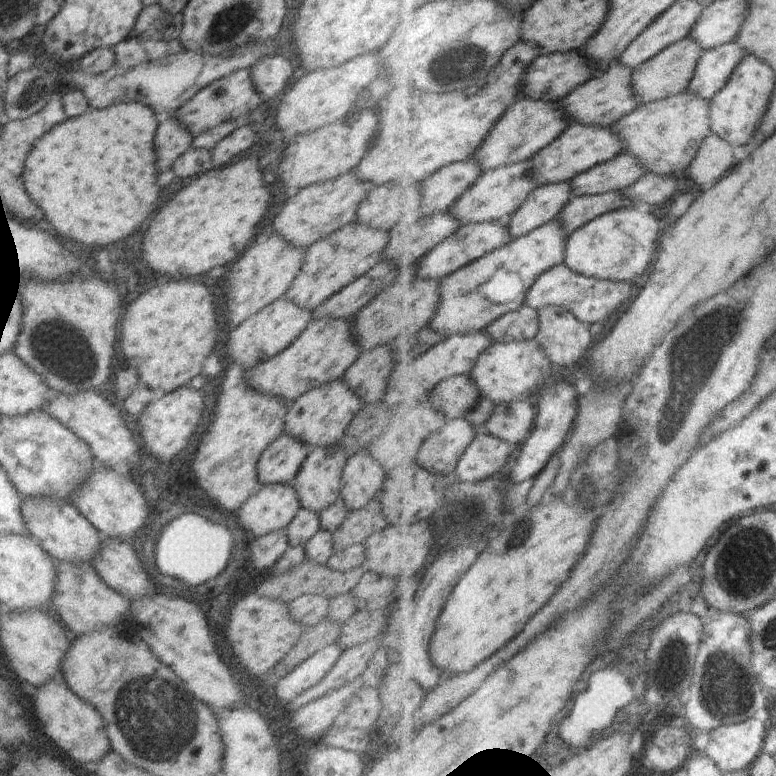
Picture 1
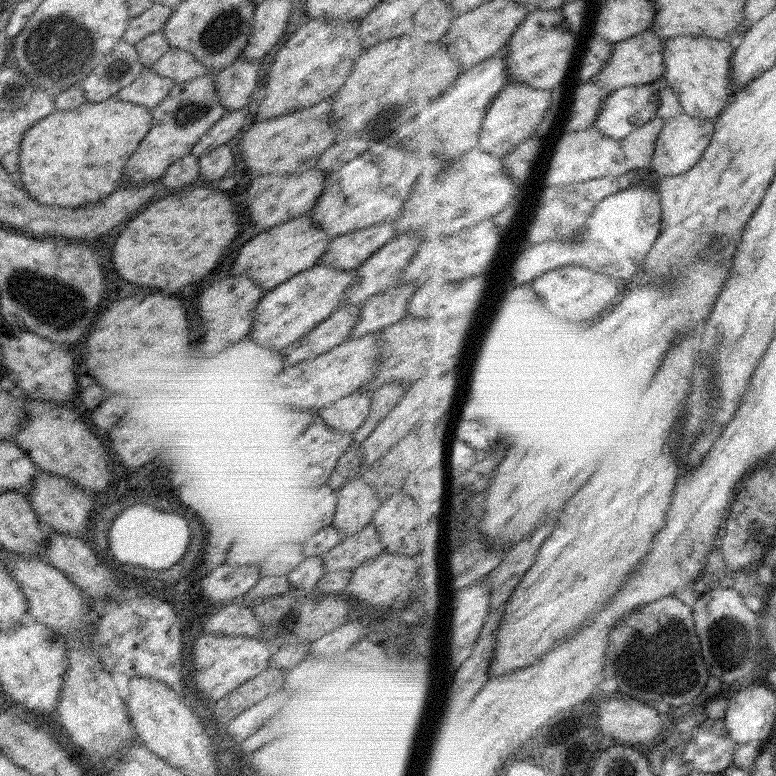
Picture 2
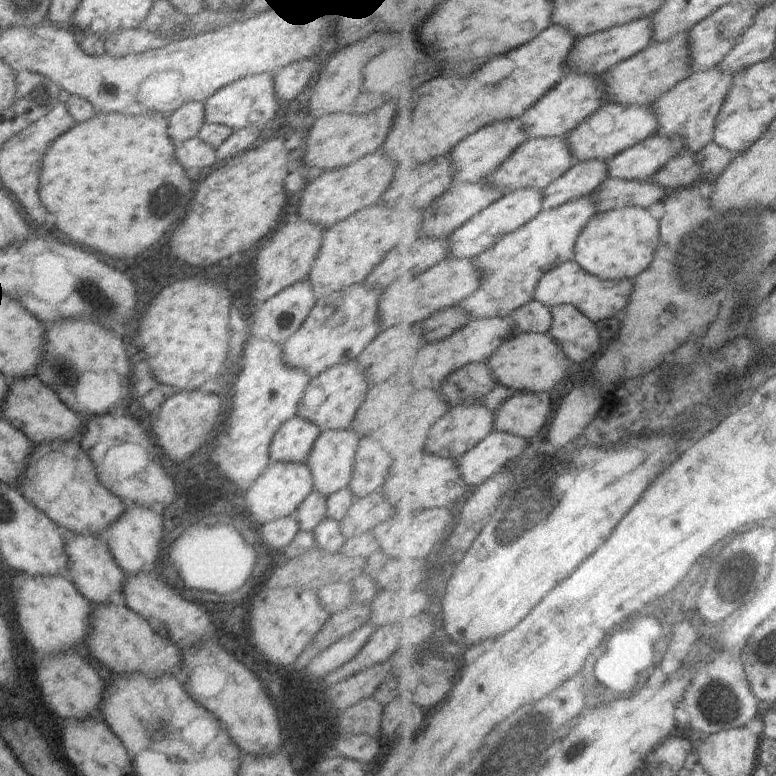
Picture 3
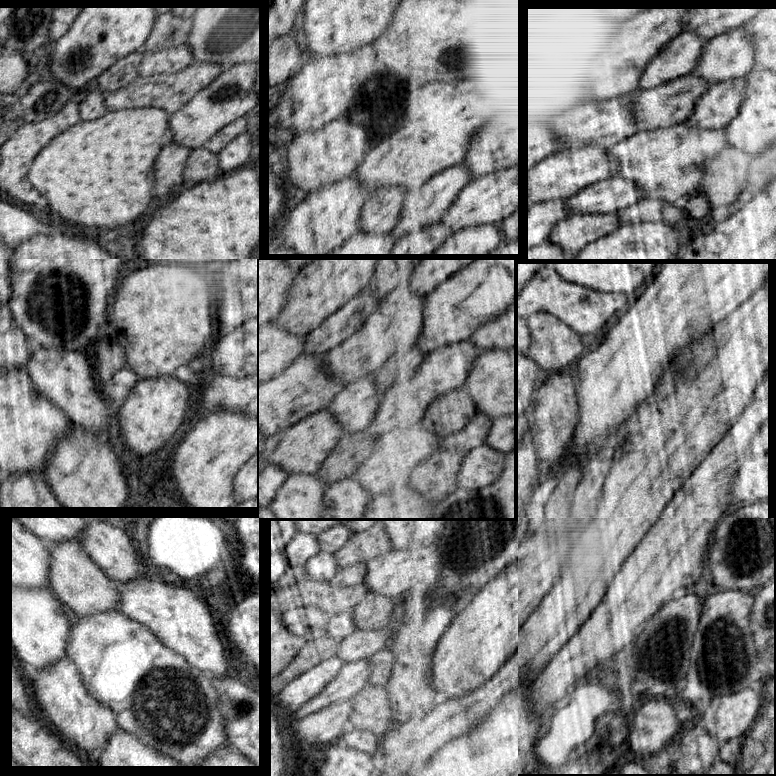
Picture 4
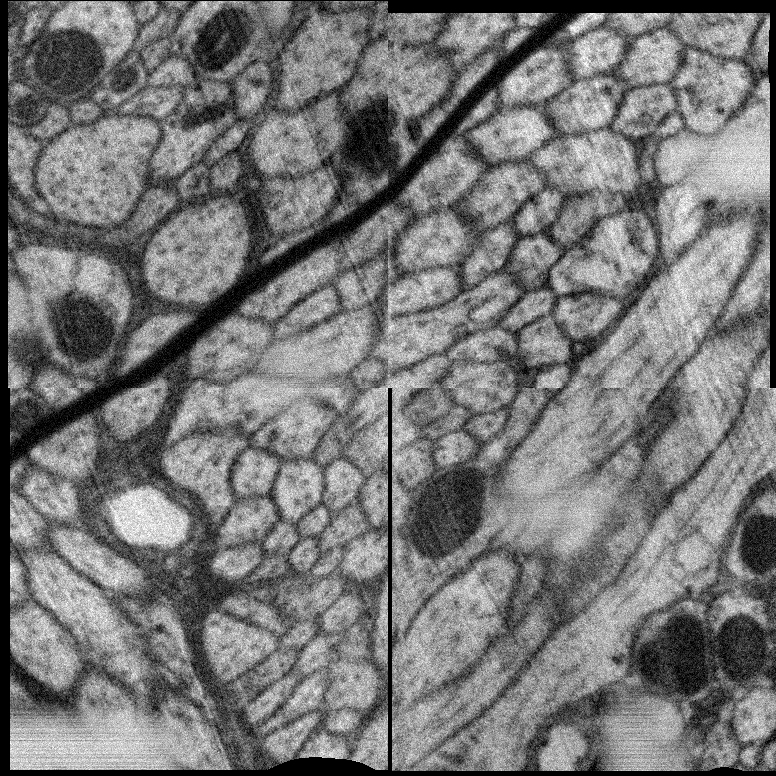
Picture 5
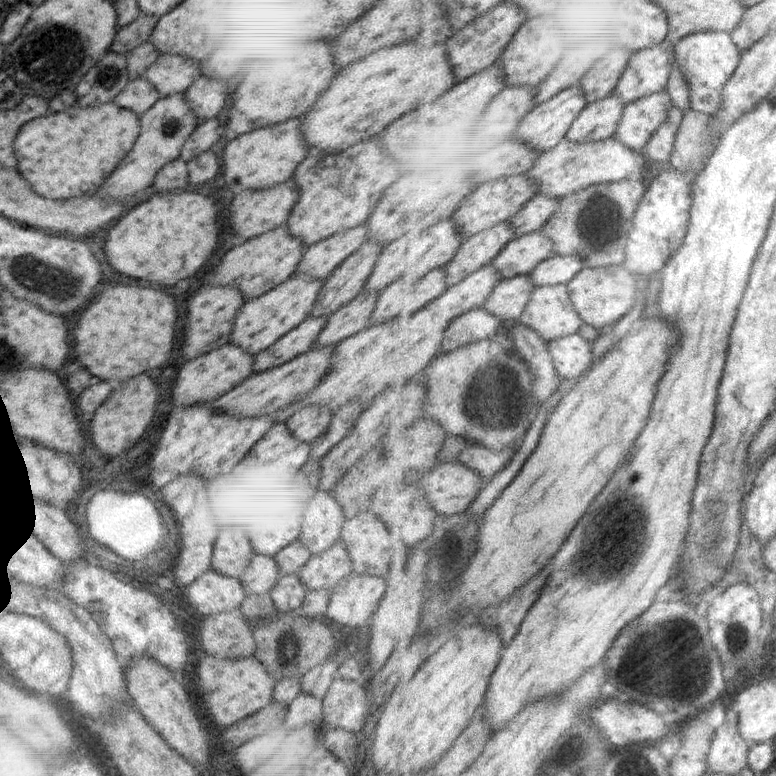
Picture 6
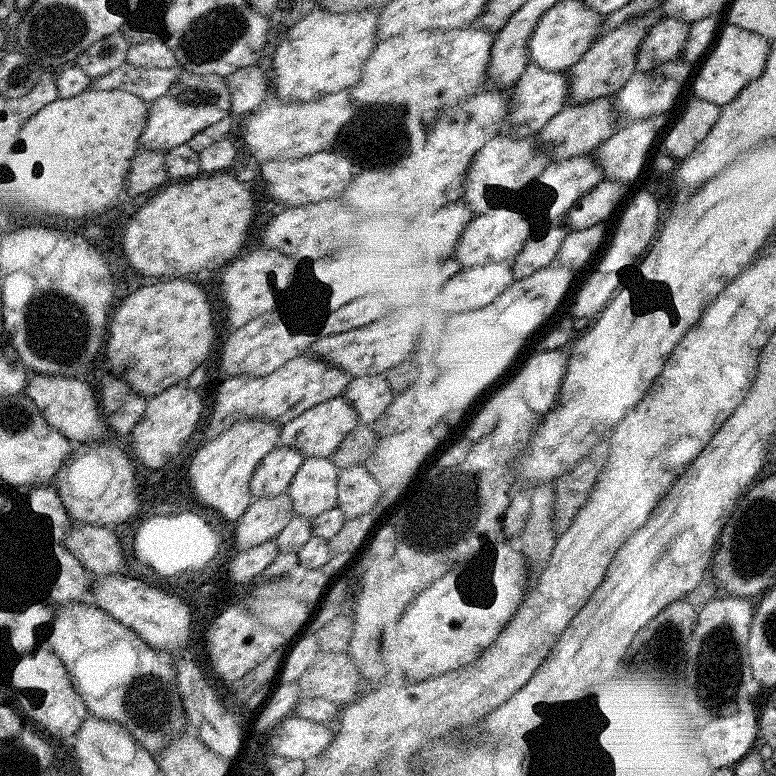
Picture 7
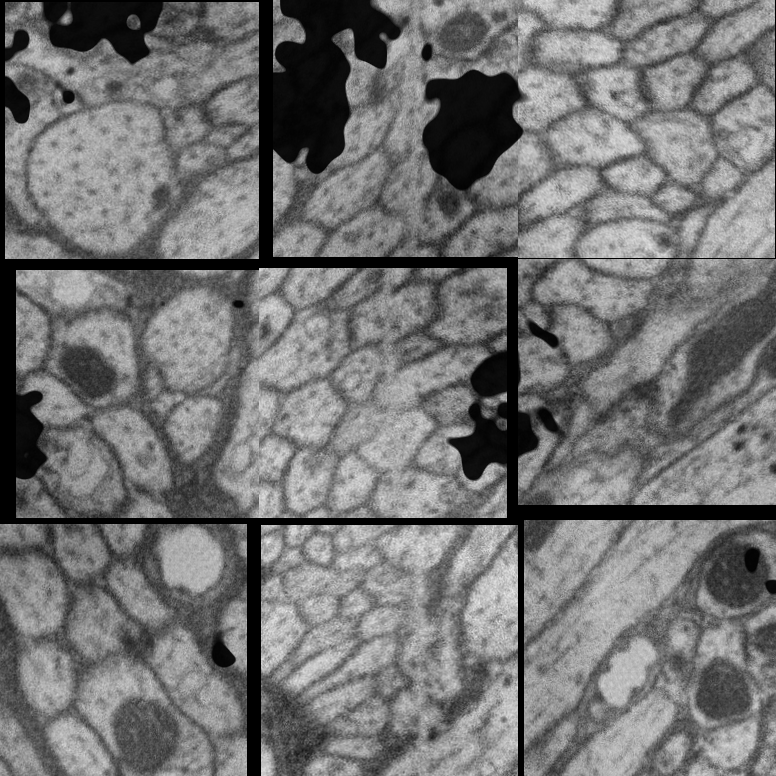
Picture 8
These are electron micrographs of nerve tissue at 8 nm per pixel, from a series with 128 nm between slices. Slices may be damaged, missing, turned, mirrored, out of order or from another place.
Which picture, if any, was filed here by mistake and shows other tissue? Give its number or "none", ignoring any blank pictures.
none

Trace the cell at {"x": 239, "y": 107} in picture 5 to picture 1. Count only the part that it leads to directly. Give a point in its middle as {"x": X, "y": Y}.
{"x": 271, "y": 75}

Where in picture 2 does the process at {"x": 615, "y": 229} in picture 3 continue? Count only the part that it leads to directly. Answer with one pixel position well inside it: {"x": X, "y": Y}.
{"x": 626, "y": 226}

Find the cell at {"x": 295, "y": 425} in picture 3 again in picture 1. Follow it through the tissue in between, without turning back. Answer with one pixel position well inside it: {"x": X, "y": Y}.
{"x": 280, "y": 463}

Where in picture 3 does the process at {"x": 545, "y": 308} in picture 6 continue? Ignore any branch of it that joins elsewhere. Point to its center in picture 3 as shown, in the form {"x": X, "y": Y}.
{"x": 573, "y": 329}

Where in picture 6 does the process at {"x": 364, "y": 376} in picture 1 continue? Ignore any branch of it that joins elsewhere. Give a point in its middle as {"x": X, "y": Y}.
{"x": 310, "y": 424}

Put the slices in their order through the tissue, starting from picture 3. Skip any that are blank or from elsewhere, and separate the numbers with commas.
3, 8, 1, 4, 7, 5, 2, 6

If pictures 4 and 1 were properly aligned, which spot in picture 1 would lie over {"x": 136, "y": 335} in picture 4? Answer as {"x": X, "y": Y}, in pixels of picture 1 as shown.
{"x": 139, "y": 358}

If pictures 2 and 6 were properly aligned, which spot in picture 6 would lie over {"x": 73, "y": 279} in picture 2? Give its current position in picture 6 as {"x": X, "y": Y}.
{"x": 78, "y": 268}

